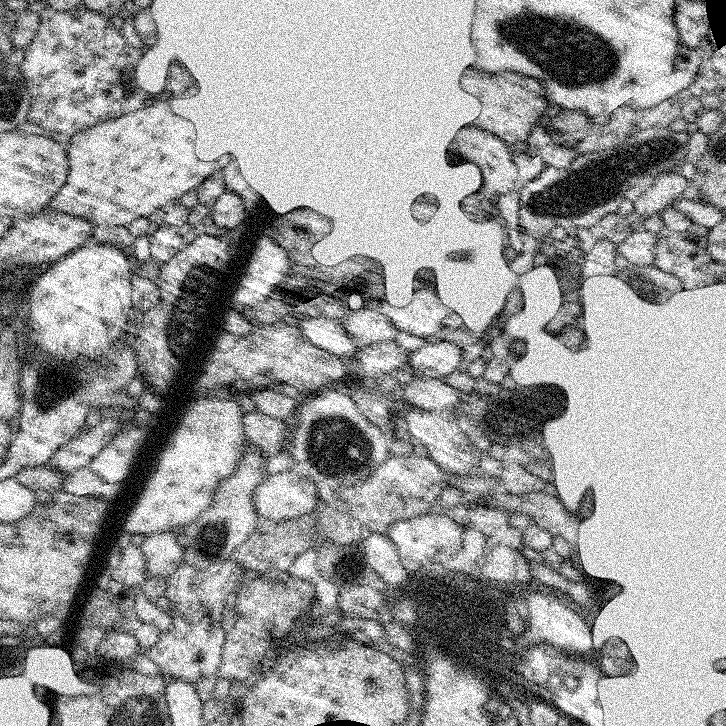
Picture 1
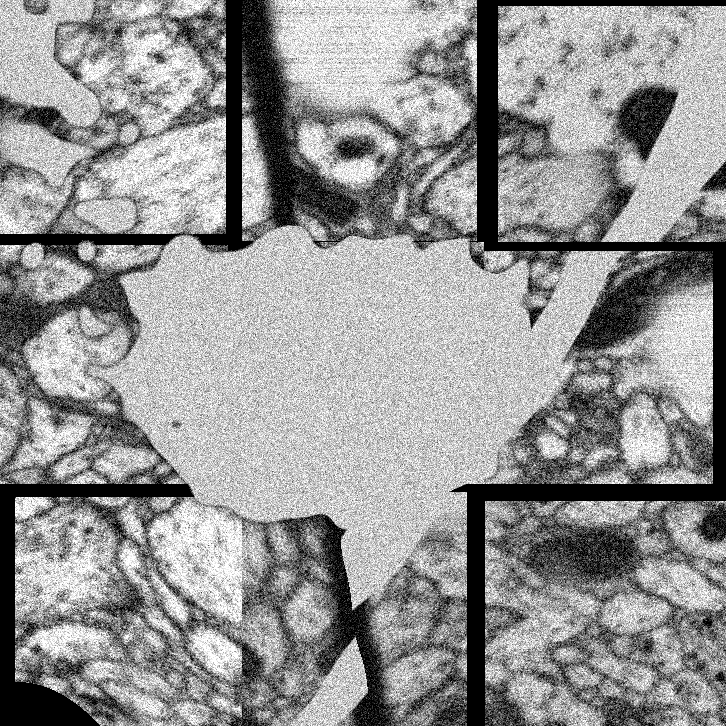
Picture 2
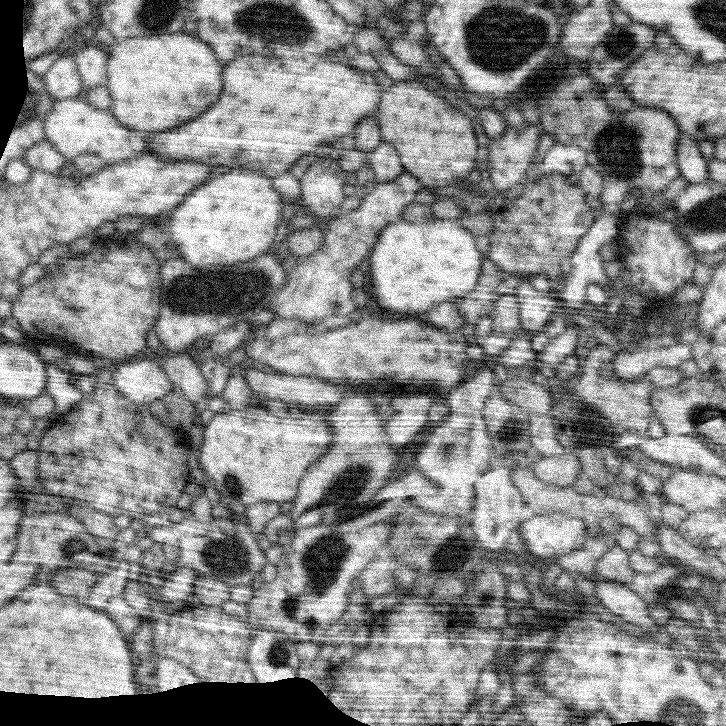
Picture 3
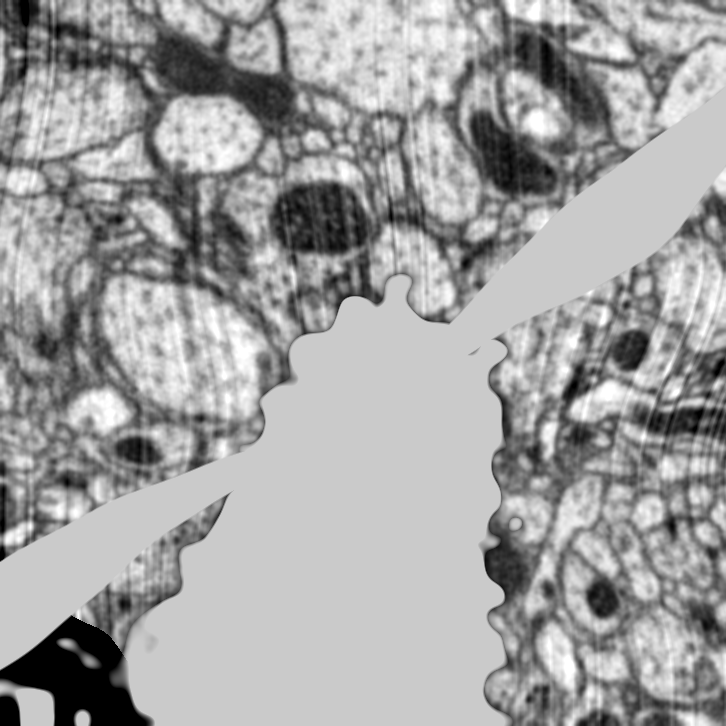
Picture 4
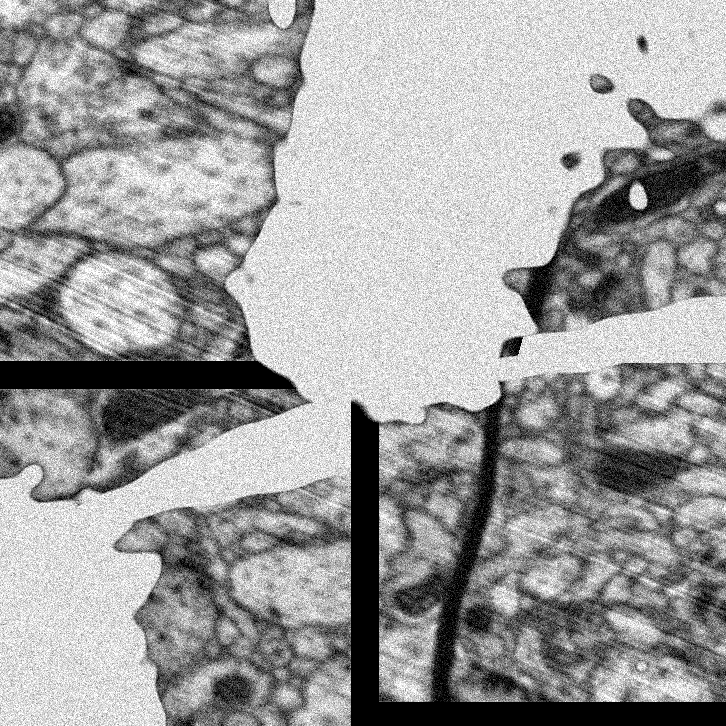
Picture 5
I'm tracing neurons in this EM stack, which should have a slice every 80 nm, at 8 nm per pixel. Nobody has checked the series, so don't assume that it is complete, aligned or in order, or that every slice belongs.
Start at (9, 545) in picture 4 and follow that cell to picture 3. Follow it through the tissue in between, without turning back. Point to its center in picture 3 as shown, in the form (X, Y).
(274, 660)

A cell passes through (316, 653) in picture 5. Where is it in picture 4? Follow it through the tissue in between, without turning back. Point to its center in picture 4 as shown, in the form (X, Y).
(96, 414)

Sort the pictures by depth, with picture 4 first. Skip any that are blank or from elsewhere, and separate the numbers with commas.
4, 2, 1, 5, 3

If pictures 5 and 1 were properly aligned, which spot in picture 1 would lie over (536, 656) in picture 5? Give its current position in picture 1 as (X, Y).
(425, 621)

